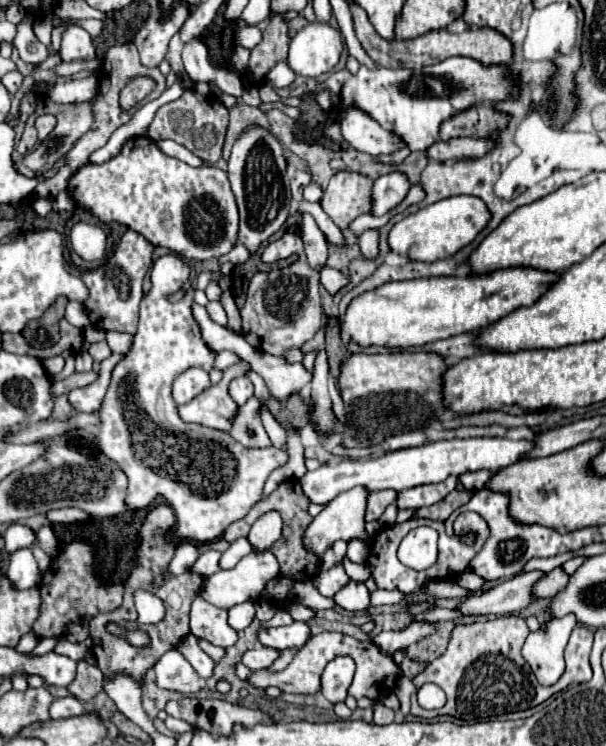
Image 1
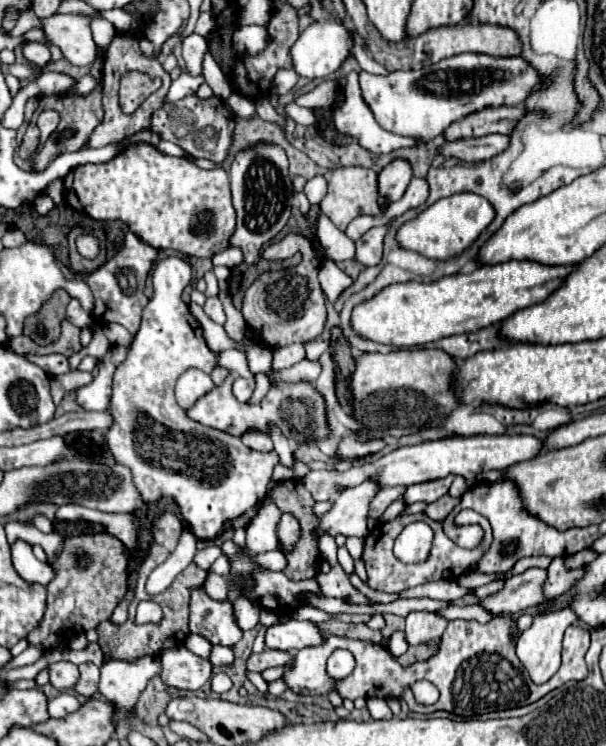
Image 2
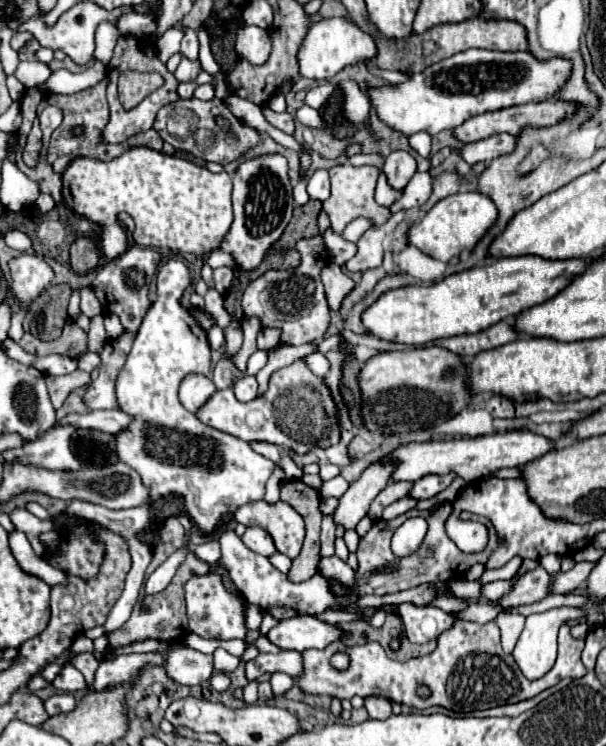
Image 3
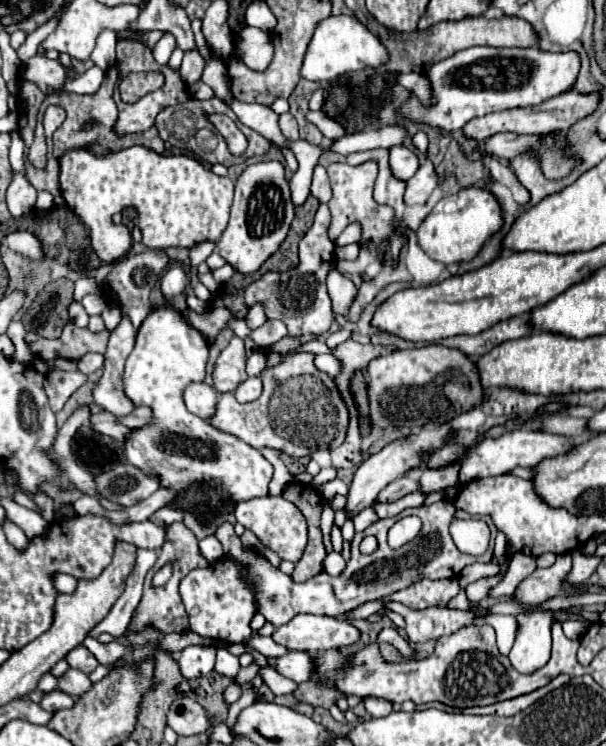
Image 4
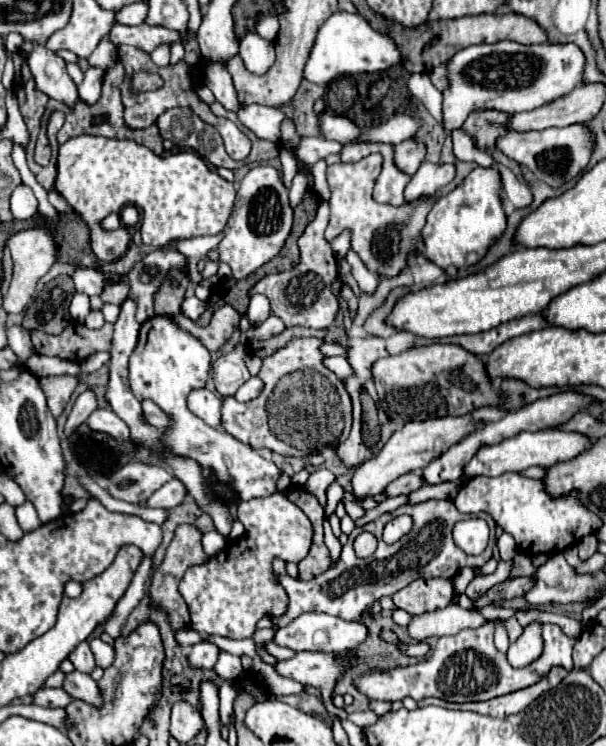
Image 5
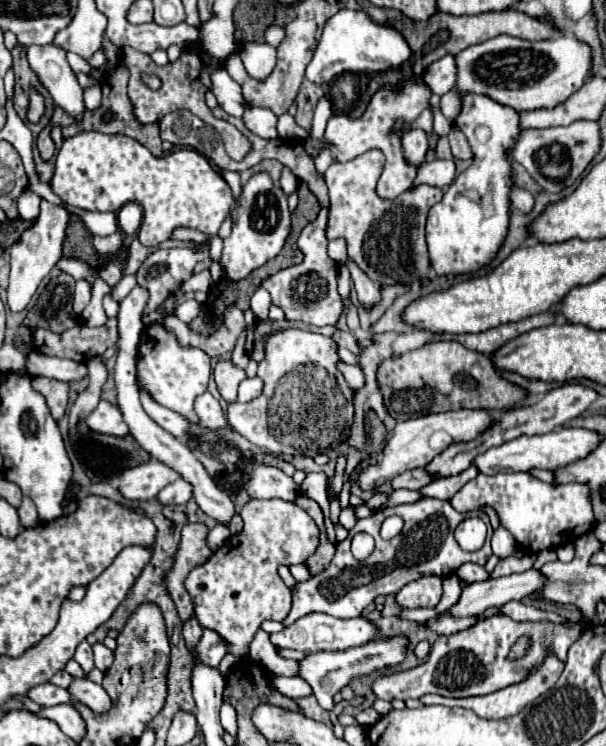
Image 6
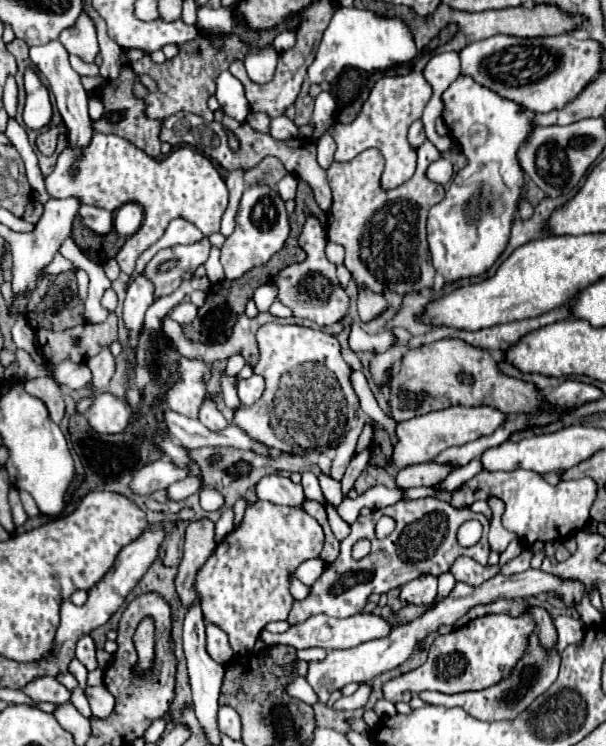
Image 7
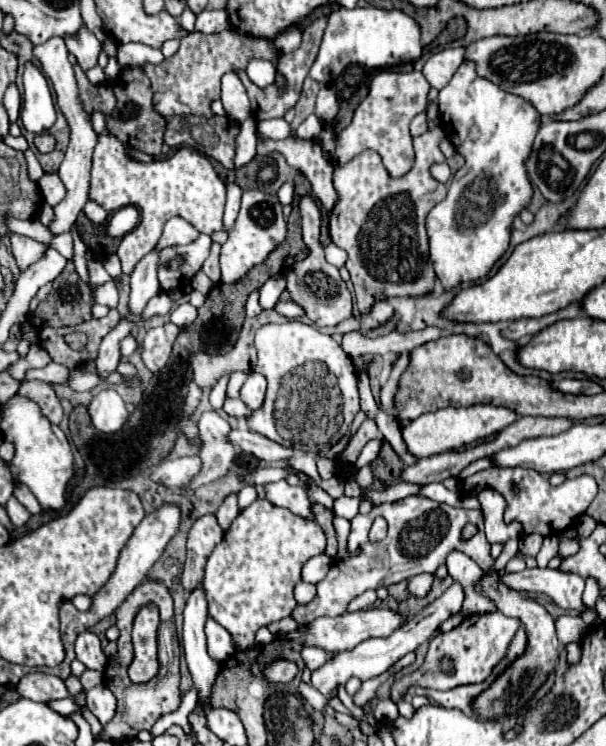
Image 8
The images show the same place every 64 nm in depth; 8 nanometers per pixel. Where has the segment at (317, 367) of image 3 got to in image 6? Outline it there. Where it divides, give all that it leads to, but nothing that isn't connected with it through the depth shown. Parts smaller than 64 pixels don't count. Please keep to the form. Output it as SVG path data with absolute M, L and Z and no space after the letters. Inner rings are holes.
M340 362L338 368L342 368L342 374L344 374L346 382L350 384L350 388L352 388L354 392L358 392L358 390L364 386L364 374L362 374L362 370L360 370L358 366L348 366L348 364Z

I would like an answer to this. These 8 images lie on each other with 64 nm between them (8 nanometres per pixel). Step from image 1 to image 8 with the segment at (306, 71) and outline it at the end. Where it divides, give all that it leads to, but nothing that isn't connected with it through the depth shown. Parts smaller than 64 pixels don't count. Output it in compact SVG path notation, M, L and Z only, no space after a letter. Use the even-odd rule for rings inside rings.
M374 6L366 8L334 8L328 16L324 38L316 62L310 68L310 78L320 84L330 84L350 64L362 64L366 68L390 68L418 60L422 54L420 46L420 24L402 10L382 10Z

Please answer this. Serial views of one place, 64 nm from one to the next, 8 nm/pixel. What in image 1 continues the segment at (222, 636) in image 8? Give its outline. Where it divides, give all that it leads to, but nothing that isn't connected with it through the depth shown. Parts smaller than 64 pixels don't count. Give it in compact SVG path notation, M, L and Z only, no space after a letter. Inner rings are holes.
M178 648L168 650L154 664L154 680L160 688L176 690L182 694L192 694L206 686L206 680L196 674L192 664L182 656Z

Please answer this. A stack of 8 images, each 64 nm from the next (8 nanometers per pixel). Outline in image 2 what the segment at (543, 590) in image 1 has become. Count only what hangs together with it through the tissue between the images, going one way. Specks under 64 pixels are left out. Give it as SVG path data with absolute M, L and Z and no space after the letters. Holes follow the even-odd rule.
M560 556L552 558L552 562L548 566L548 580L544 584L544 596L546 598L556 598L560 594L570 592L582 576L584 576L584 568L568 570L564 566L564 558L560 558Z

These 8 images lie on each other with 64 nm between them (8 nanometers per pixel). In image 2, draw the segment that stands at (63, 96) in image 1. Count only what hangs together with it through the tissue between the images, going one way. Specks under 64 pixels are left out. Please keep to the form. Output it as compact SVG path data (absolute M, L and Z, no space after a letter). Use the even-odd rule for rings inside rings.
M84 76L84 78L82 78L82 80L80 80L80 82L78 82L70 92L68 92L68 94L72 94L72 96L82 94L82 96L84 96L84 94L86 94L86 92L90 92L94 86L96 86L96 82L94 82L90 76Z

